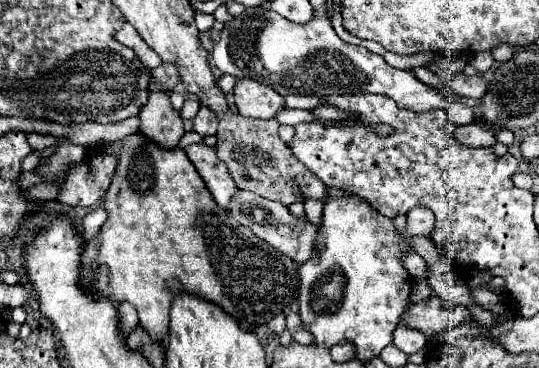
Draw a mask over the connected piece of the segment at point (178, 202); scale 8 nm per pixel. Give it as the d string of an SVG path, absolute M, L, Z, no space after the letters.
M132 134L118 142L100 142L94 146L102 148L104 152L118 154L120 164L104 196L104 206L110 212L108 222L102 224L94 240L84 244L80 268L82 288L88 288L96 296L100 294L102 298L110 298L114 304L130 302L138 312L140 324L144 324L152 340L160 340L160 344L168 338L168 314L174 294L196 294L218 304L246 332L254 332L256 326L272 320L272 316L280 314L284 306L292 304L298 288L294 262L276 252L276 248L270 244L264 244L264 240L256 238L250 228L238 226L238 222L212 200L212 194L184 150L164 150L142 134Z

